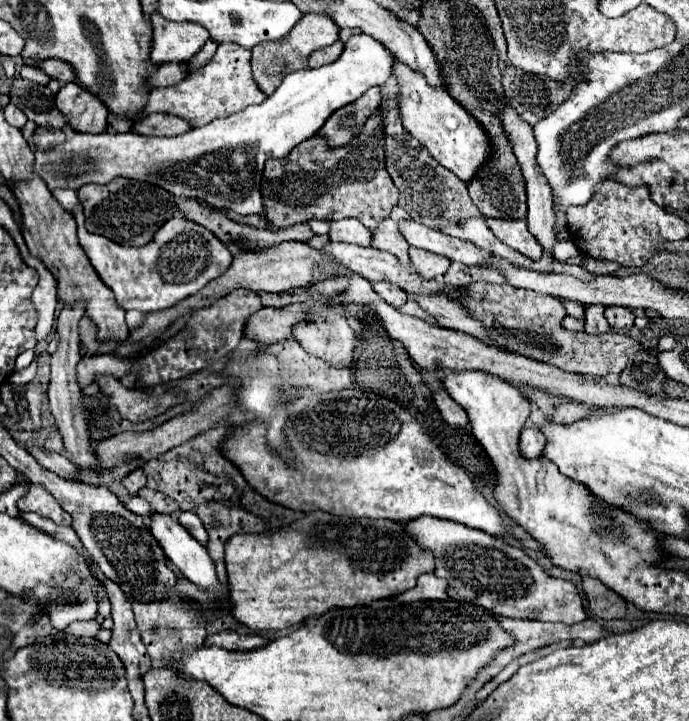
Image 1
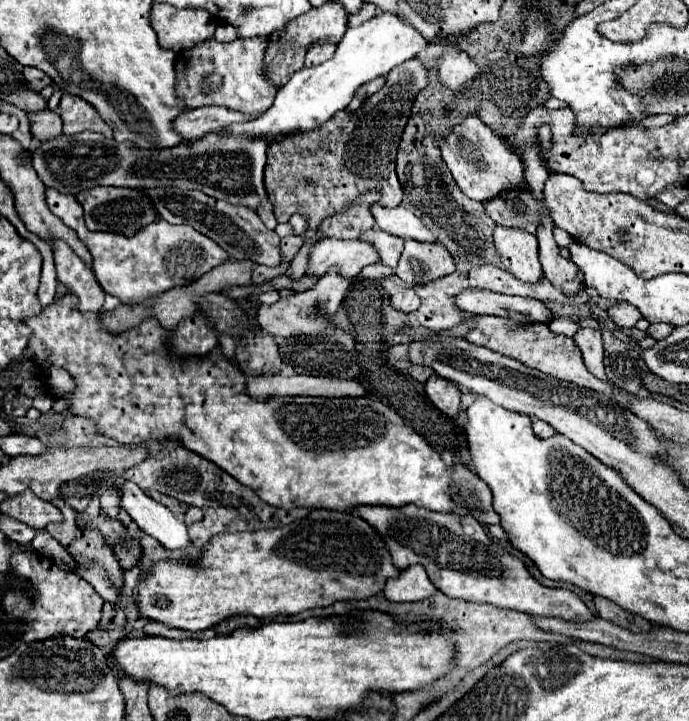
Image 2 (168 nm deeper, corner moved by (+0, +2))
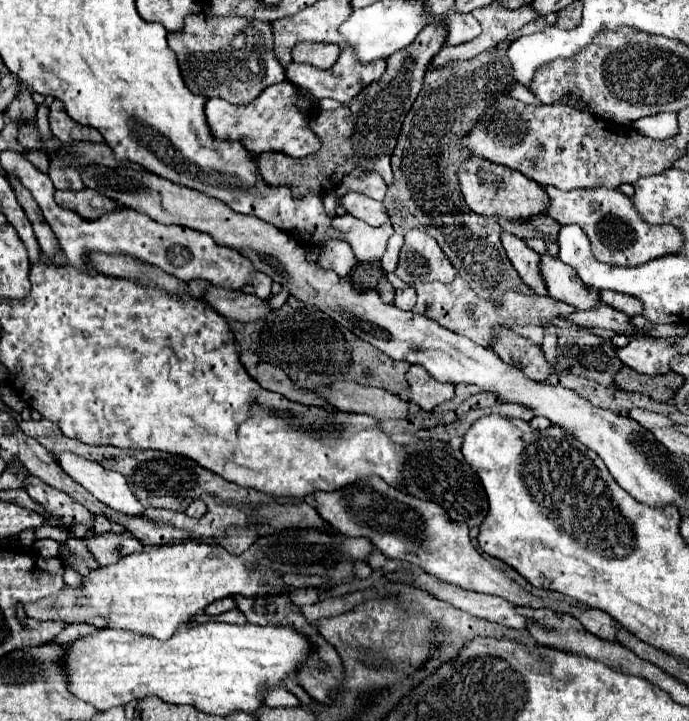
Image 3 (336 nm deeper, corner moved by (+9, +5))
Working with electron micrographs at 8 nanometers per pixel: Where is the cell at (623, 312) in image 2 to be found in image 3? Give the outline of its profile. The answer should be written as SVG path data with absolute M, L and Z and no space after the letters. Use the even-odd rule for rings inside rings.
M600 291L600 299L602 299L606 305L610 305L610 307L614 307L614 309L618 309L618 311L630 315L630 317L642 315L642 311L644 311L642 301L638 301L638 299L632 297L632 295L618 293L618 291Z

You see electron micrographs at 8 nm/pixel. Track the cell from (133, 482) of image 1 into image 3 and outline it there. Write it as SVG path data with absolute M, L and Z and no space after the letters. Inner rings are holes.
M98 515L96 519L94 519L94 531L96 533L124 533L126 529L124 527L120 527L118 523L112 523L110 519L106 519L104 515Z

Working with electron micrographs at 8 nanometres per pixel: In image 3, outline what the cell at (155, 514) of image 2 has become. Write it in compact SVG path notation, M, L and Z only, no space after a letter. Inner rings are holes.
M70 451L58 453L58 455L54 455L54 459L64 469L66 475L70 475L82 487L86 487L96 499L100 499L108 507L122 511L126 515L144 513L142 503L132 495L126 479L122 475L118 475L116 471L108 471L102 465L92 463Z

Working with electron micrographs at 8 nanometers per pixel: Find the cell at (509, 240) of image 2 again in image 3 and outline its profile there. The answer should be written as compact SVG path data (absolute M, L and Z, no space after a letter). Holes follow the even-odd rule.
M502 233L502 243L504 243L508 259L512 261L514 269L518 271L522 281L530 289L534 289L538 295L548 295L544 277L540 273L540 255L536 251L532 251L530 247L526 247L522 239L518 239L510 233Z

